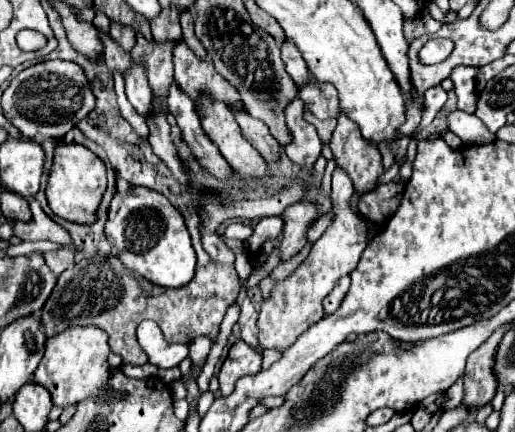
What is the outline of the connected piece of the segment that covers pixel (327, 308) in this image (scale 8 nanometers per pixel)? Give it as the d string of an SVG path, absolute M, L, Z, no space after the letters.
M346 275L346 277L342 277L342 279L336 283L334 291L322 301L322 305L324 305L324 313L326 313L326 315L330 315L330 313L334 313L334 311L338 309L338 305L342 303L342 299L344 299L348 287L350 287L350 277Z

